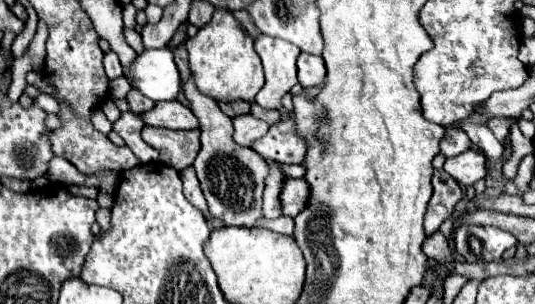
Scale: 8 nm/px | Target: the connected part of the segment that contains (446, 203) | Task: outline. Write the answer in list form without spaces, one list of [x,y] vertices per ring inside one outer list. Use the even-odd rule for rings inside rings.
[[[444,170],[434,172],[432,186],[434,186],[434,194],[432,194],[426,214],[424,214],[426,236],[434,234],[440,228],[440,224],[454,214],[454,208],[460,200],[460,194],[462,194],[458,182],[454,182],[454,178],[450,178]]]

